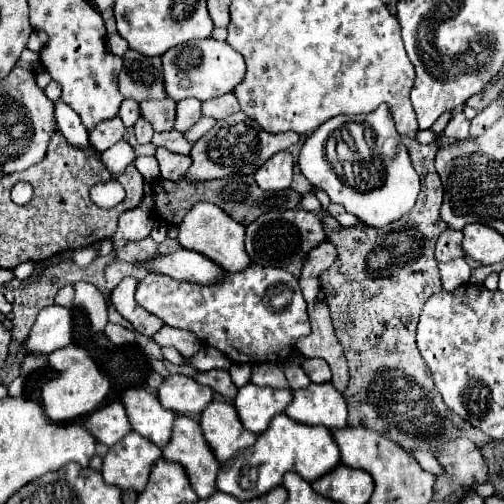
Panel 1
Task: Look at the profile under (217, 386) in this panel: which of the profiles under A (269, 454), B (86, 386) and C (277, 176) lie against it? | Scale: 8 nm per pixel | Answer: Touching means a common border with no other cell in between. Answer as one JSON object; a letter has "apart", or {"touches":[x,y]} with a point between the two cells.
{"A":"apart","B":"apart","C":"apart"}

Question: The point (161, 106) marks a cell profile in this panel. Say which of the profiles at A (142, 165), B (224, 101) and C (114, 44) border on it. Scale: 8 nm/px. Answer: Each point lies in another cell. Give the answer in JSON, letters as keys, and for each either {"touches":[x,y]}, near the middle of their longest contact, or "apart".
{"A":"apart","B":"apart","C":"apart"}

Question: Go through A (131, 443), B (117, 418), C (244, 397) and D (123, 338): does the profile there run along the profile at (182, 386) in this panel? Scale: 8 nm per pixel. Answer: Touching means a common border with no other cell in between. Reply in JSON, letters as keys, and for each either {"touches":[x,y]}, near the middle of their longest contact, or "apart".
{"A":"apart","B":"apart","C":"apart","D":"apart"}

